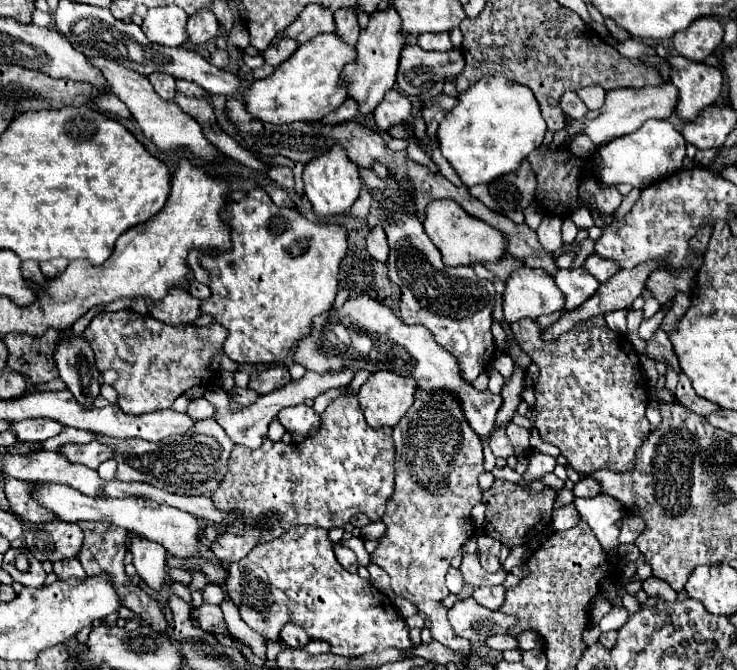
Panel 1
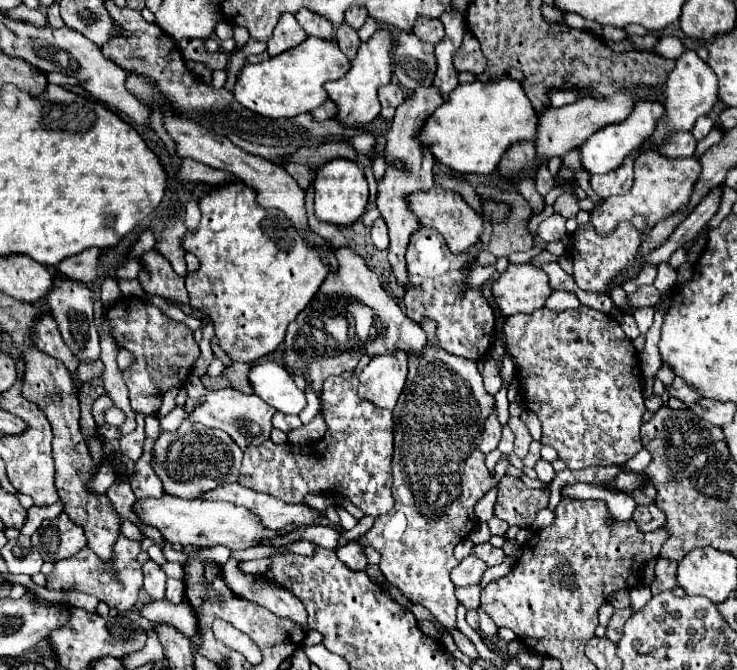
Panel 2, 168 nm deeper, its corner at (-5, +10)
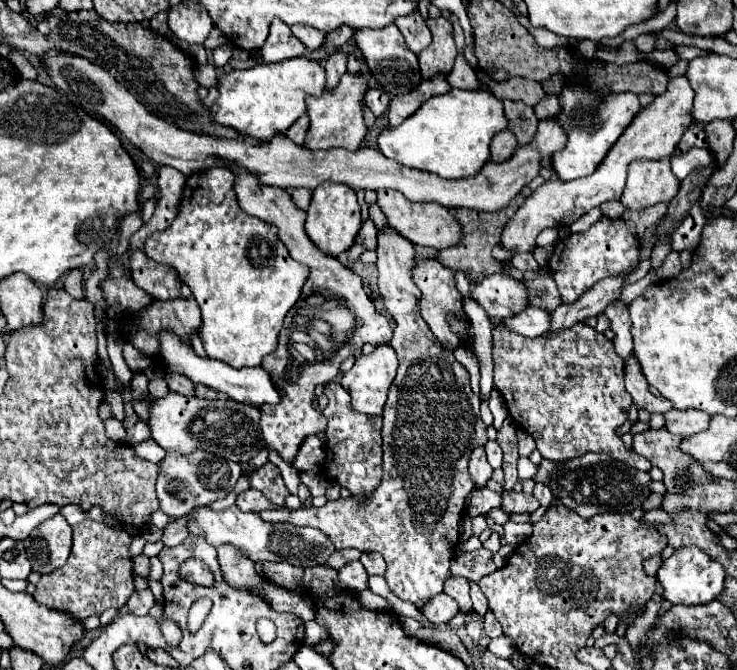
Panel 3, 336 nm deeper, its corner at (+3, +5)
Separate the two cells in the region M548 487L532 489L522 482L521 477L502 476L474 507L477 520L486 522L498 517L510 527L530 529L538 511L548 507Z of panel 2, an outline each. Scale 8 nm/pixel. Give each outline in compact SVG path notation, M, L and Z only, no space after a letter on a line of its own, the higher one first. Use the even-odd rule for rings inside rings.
M502 476L497 482L497 500L494 517L507 522L510 527L530 529L538 511L548 507L548 487L532 489L522 482L521 477Z
M493 486L480 500L478 500L474 507L477 520L479 522L486 522L494 517L494 504L497 500L497 486Z

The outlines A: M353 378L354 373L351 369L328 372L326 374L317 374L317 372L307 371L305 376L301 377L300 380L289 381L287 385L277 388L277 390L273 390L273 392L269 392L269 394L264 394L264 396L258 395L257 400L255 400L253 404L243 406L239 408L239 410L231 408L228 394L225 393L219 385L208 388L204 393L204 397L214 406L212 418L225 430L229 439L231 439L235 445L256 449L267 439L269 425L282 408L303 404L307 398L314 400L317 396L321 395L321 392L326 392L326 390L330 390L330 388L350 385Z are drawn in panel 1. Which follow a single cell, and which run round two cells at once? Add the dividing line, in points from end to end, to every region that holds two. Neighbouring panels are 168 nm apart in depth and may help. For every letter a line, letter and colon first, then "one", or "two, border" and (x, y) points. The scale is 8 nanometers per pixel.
A: one

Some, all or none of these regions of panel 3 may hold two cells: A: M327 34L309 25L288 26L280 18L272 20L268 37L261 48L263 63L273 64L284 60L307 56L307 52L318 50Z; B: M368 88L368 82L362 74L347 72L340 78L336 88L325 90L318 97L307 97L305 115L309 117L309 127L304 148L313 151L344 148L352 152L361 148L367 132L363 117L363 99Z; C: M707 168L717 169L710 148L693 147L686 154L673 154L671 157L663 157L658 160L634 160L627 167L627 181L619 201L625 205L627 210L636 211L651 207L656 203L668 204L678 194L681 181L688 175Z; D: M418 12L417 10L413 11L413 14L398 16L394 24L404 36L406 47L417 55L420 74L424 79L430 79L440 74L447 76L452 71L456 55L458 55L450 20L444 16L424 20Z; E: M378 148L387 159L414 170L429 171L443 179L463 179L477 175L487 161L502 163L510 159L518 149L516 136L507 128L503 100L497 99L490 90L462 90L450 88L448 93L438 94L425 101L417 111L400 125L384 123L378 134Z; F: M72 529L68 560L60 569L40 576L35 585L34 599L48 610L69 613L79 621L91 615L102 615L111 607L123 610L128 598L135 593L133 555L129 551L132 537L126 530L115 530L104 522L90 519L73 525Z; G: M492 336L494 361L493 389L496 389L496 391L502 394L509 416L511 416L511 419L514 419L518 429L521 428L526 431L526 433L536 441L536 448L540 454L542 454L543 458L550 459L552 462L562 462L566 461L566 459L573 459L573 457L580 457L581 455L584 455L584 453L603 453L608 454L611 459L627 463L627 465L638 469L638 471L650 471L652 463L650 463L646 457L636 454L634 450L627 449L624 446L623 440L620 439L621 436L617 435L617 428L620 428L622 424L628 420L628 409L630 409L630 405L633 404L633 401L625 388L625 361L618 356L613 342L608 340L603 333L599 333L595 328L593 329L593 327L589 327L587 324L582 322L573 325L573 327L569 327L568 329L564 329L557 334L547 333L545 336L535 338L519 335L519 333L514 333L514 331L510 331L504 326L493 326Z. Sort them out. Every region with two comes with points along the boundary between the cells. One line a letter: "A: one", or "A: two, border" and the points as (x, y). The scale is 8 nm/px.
A: two, border (291, 26), (291, 32), (307, 51)
B: one
C: two, border (671, 157), (670, 169), (680, 182)
D: two, border (425, 20), (426, 26), (431, 33), (431, 40), (429, 45), (418, 55)
E: two, border (506, 128), (500, 130), (489, 142), (489, 160)
F: one
G: one

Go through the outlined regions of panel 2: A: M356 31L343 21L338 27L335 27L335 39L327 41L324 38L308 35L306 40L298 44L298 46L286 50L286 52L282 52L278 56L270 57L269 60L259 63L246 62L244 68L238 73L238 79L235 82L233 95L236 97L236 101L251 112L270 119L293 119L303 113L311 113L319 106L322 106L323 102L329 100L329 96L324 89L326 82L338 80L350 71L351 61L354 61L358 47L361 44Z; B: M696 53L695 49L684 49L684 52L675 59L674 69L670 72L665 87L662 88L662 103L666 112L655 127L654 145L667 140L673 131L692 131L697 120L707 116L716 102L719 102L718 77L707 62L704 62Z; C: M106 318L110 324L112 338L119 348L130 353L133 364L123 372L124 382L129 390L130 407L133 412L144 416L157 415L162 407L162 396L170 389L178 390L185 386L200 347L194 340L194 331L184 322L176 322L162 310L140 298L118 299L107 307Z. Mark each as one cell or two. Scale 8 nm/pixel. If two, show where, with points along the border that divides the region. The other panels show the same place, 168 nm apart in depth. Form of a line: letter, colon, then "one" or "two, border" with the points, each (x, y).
A: two, border (335, 39), (334, 41), (341, 51), (351, 60)
B: one
C: one

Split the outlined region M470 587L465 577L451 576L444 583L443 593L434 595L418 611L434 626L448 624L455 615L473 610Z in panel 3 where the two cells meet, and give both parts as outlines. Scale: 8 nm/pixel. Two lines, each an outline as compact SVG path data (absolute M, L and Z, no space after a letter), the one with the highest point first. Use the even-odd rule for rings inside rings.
M451 576L444 583L443 592L458 603L459 613L468 613L473 610L470 598L470 587L465 577Z
M444 592L434 595L432 599L429 599L429 603L417 609L434 626L448 624L448 621L459 614L458 603Z

